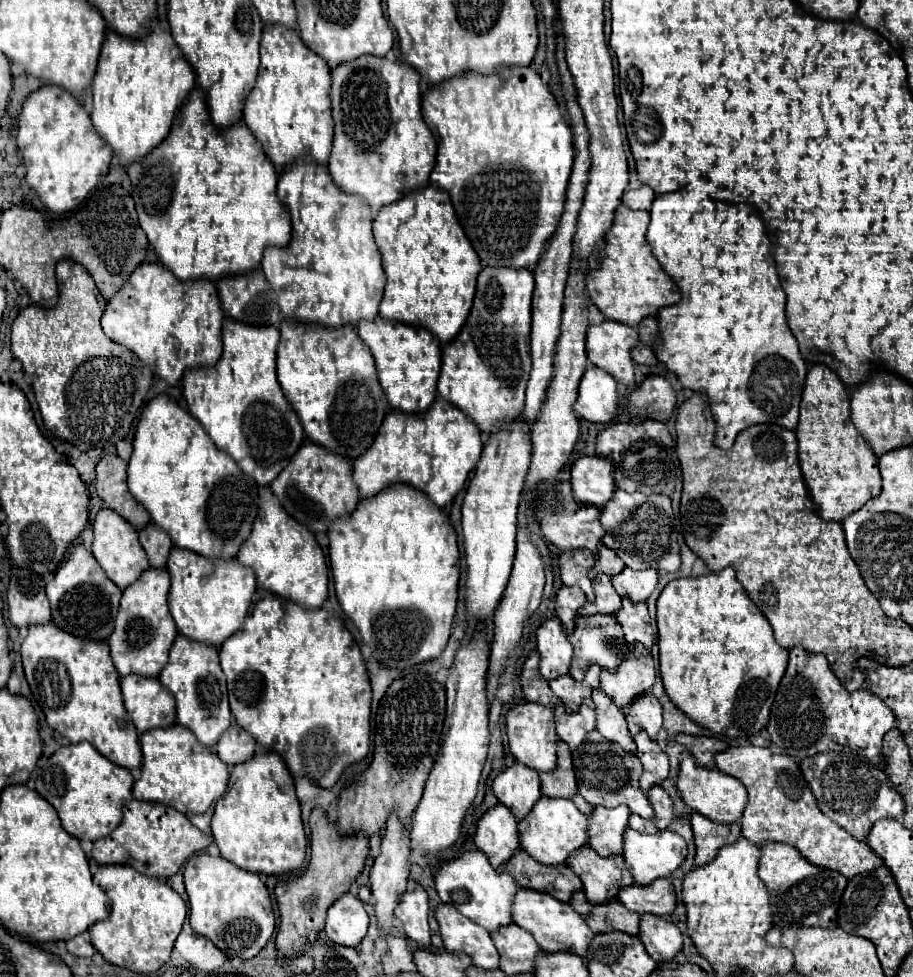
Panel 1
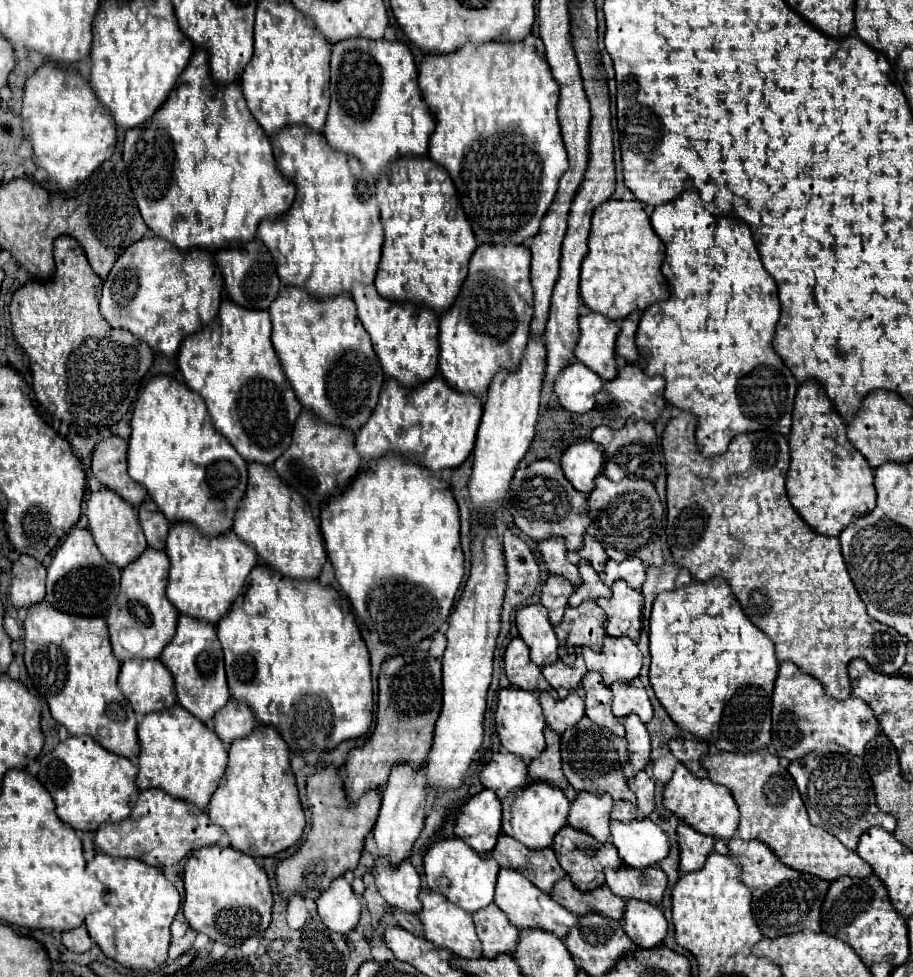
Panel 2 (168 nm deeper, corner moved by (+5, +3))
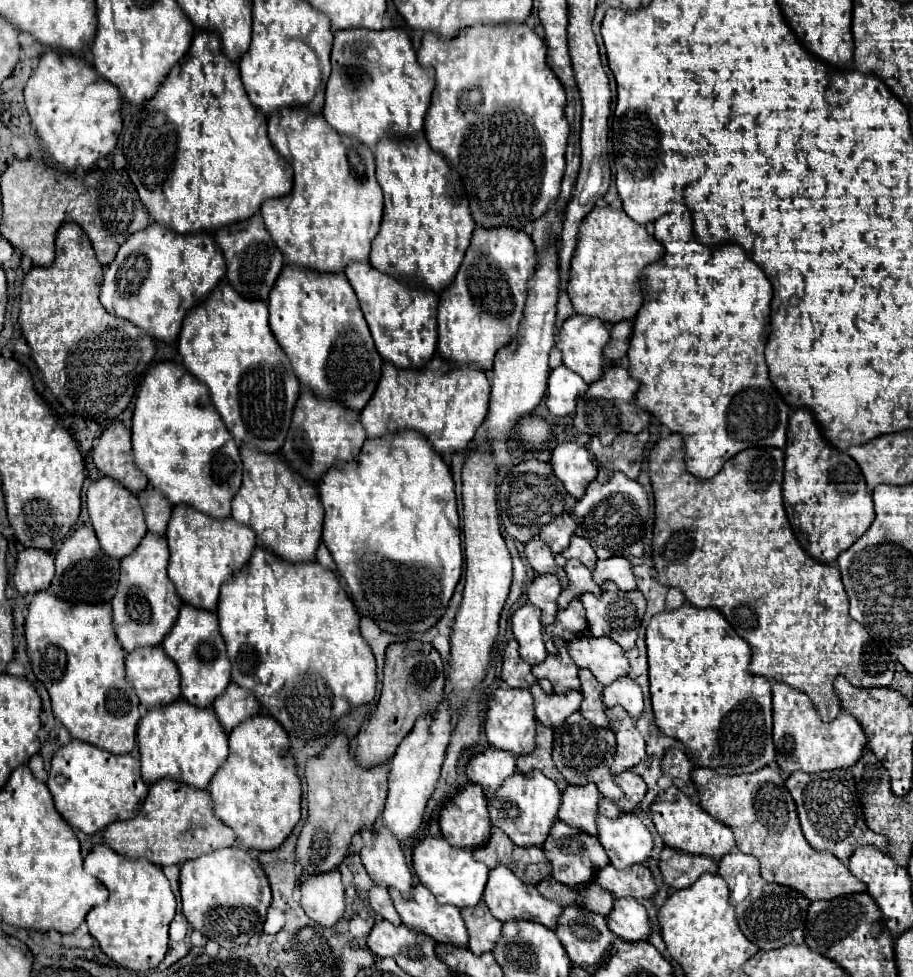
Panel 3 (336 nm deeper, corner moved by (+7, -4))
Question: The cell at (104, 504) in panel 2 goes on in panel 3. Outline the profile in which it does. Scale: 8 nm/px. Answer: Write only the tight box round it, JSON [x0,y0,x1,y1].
[86,476,146,560]

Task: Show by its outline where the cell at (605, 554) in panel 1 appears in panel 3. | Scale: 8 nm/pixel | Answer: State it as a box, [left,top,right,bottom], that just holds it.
[558,536,596,570]

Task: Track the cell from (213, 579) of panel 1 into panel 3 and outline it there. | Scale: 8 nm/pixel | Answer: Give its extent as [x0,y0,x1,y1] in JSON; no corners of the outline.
[166,504,256,612]

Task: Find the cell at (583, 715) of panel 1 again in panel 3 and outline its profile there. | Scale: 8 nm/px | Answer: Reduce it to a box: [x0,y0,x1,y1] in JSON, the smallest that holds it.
[530,684,582,728]

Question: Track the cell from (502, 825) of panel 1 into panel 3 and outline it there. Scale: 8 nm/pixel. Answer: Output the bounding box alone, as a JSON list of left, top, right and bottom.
[440,784,490,848]

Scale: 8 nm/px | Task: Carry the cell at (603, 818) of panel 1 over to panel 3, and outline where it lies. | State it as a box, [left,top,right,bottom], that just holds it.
[558,784,600,836]

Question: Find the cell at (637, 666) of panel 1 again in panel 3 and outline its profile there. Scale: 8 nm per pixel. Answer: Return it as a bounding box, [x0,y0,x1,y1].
[566,636,628,684]

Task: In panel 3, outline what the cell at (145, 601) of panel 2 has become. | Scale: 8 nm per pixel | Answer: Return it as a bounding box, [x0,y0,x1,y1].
[112,532,182,652]

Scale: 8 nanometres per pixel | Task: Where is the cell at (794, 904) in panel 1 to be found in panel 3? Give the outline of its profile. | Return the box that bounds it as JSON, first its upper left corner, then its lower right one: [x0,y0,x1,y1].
[718,852,810,950]

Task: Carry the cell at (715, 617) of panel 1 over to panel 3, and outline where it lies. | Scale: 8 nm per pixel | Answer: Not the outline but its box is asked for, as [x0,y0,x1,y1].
[646,604,774,776]

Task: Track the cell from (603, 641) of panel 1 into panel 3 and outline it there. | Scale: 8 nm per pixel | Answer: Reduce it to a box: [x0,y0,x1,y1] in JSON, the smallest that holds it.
[544,600,586,654]

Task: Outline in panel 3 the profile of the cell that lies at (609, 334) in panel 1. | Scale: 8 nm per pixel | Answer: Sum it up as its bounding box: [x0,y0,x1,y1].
[556,316,610,384]

